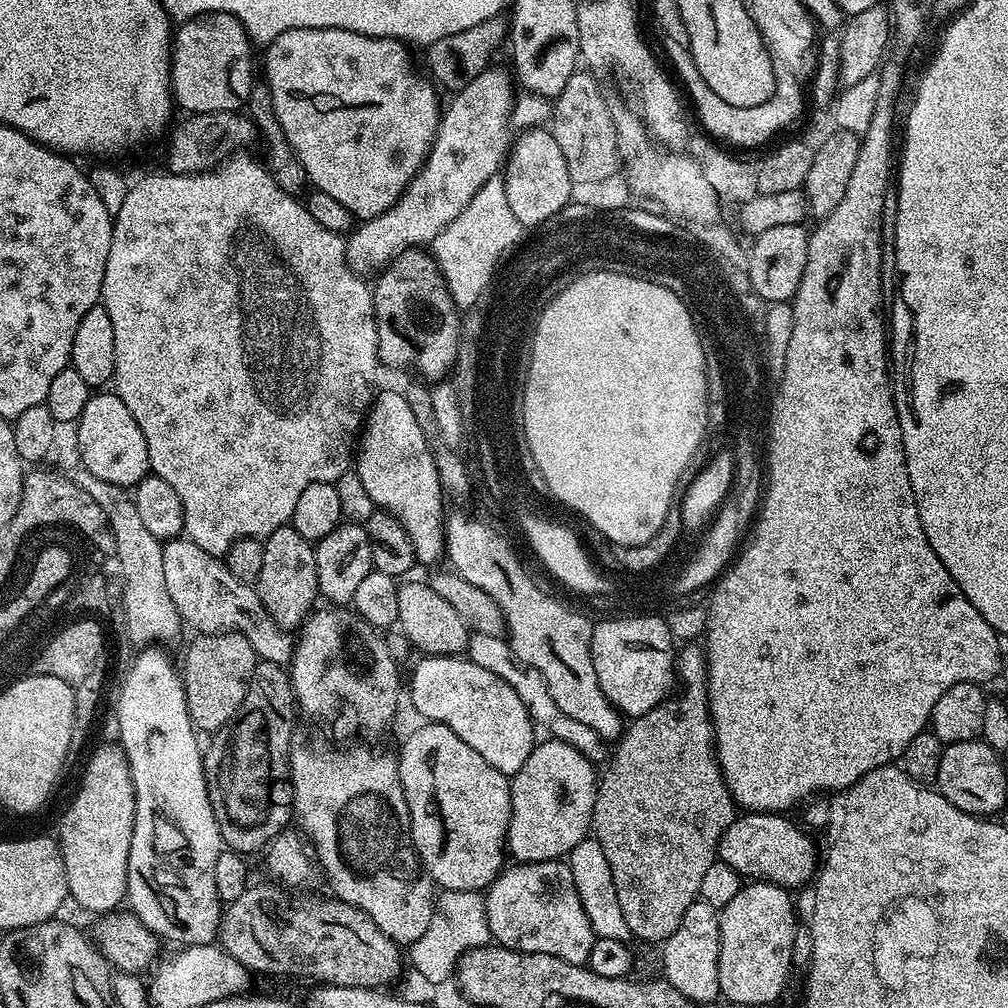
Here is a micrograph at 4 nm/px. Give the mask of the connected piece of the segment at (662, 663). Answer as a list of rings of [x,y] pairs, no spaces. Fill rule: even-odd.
[[[656,620],[621,621],[604,624],[598,630],[593,628],[592,661],[602,694],[628,718],[654,710],[654,706],[673,695],[672,683],[675,685],[678,680],[670,634]]]

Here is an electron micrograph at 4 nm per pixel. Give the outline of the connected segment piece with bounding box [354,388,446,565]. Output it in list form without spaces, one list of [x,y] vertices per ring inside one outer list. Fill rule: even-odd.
[[[388,388],[375,393],[372,406],[362,425],[362,435],[358,440],[358,455],[354,460],[354,471],[358,478],[362,478],[362,487],[370,493],[370,498],[376,503],[377,509],[389,512],[396,517],[396,521],[402,525],[404,532],[416,551],[417,561],[421,565],[432,564],[436,559],[445,555],[444,525],[446,523],[446,511],[444,502],[446,495],[440,486],[438,470],[435,469],[431,446],[426,442],[414,413],[410,410],[405,393]]]

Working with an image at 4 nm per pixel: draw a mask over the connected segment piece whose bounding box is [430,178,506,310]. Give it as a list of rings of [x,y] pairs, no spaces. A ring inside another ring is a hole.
[[[503,179],[488,180],[478,190],[478,194],[474,194],[470,206],[466,206],[466,210],[462,210],[462,214],[458,214],[458,218],[454,218],[454,222],[450,222],[450,226],[446,226],[446,230],[442,230],[442,234],[438,234],[438,238],[430,245],[430,251],[436,257],[436,265],[442,270],[457,309],[465,310],[479,305],[480,288],[484,287],[489,273],[493,273],[494,267],[502,259],[490,260],[488,254],[488,208],[496,208],[498,196],[506,196]]]

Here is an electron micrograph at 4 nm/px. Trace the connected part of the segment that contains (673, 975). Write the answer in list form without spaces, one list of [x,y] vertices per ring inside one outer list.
[[[697,899],[695,904],[690,906],[690,910],[686,910],[686,914],[682,914],[682,922],[678,926],[678,930],[674,930],[674,934],[670,934],[670,938],[666,938],[662,942],[662,949],[664,948],[664,953],[661,954],[660,960],[664,963],[664,972],[662,972],[663,979],[670,982],[670,986],[674,986],[674,990],[679,990],[682,994],[686,994],[686,998],[693,1000],[697,1006],[704,1006],[708,1004],[711,1000],[719,1001],[721,999],[720,994],[720,983],[718,982],[718,950],[720,949],[720,917],[718,915],[717,909],[712,908],[704,900]]]

